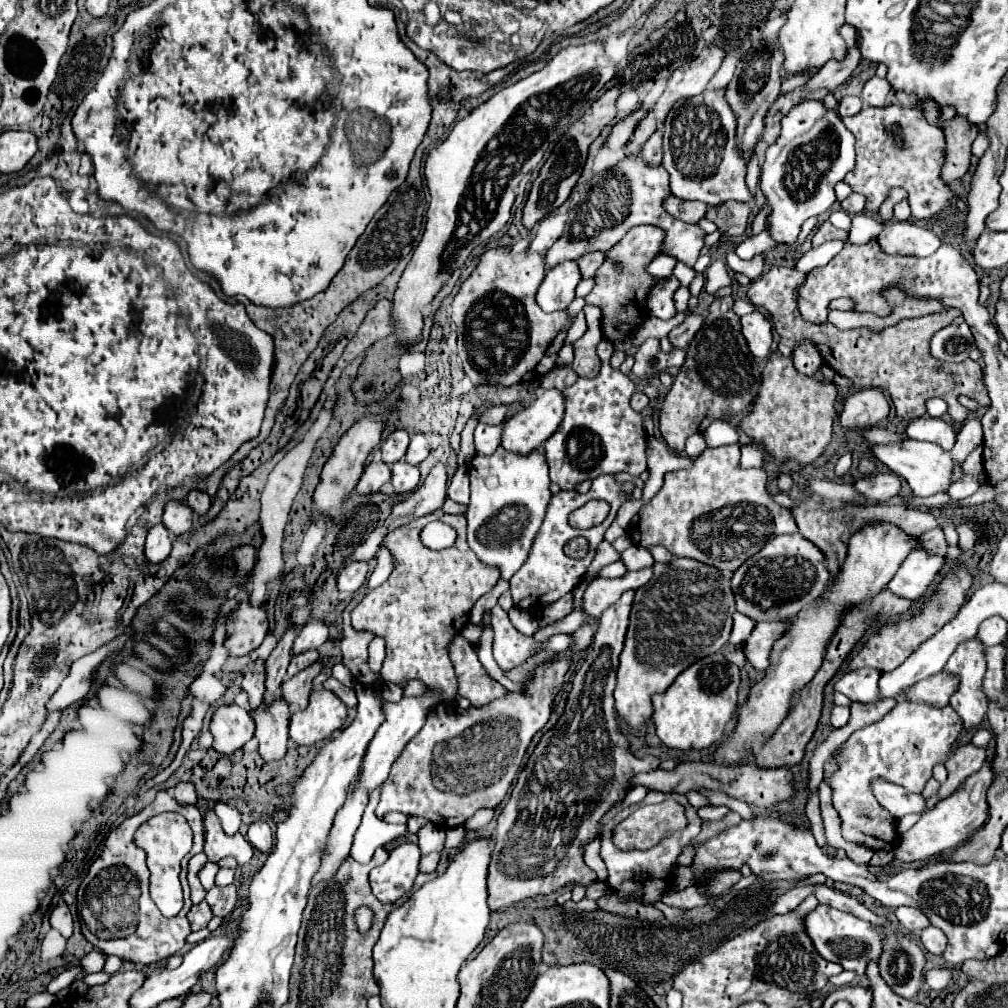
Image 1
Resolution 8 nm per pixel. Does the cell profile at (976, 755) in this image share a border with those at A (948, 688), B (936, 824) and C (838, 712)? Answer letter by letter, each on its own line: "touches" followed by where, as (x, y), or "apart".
A: apart
B: touches (960, 785)
C: apart

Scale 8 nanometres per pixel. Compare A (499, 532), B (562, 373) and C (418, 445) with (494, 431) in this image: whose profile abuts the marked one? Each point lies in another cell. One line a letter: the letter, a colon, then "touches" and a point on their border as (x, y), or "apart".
A: touches (487, 454)
B: apart
C: apart

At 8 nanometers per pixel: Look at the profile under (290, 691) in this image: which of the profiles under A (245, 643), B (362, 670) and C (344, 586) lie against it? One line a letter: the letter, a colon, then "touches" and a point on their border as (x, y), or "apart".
A: apart
B: apart
C: apart

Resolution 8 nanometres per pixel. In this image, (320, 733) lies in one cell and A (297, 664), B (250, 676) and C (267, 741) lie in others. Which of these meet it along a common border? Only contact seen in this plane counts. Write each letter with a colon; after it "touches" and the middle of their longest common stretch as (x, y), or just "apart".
A: apart
B: apart
C: touches (288, 724)

